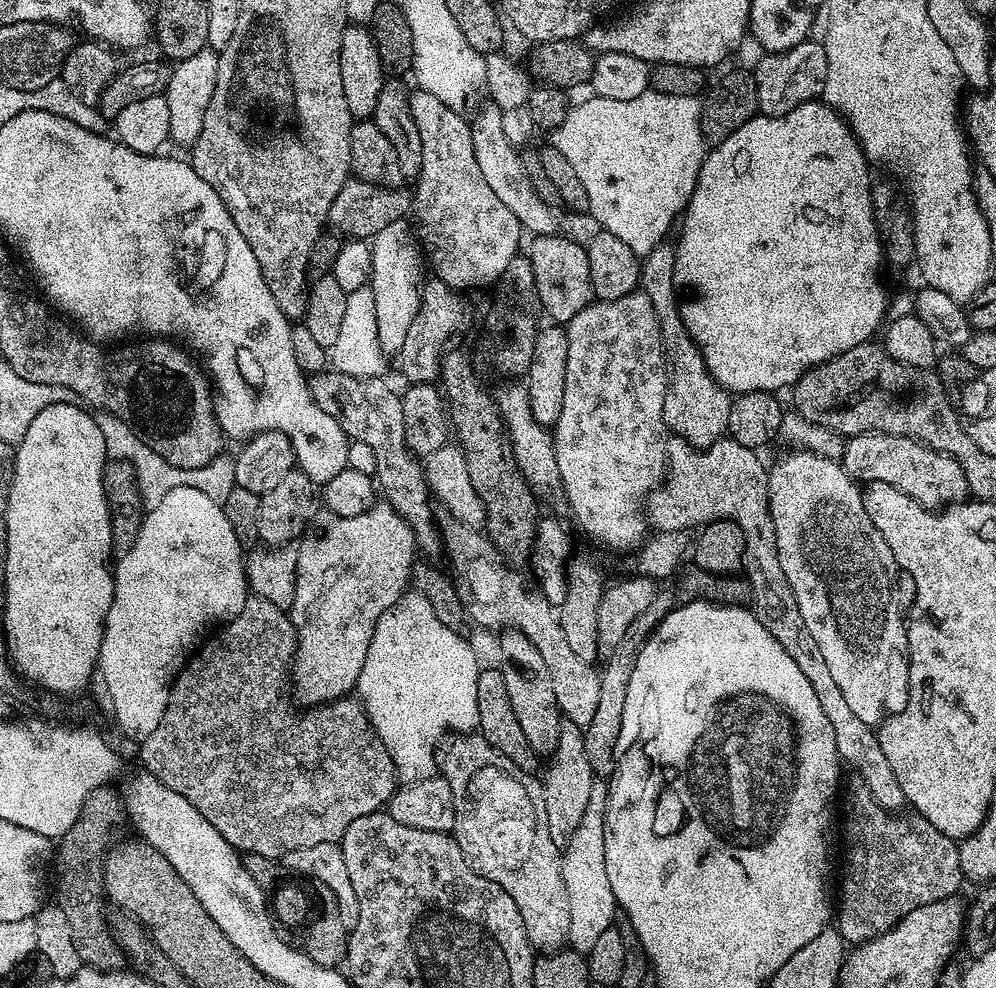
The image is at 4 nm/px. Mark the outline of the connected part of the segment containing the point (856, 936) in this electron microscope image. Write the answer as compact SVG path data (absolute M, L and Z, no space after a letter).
M861 788L851 794L846 816L848 852L842 876L842 894L836 902L836 929L845 943L855 946L892 929L912 909L943 900L945 895L955 895L965 881L961 866L959 843L942 834L925 819L916 816L910 820L898 818L881 807L870 791Z

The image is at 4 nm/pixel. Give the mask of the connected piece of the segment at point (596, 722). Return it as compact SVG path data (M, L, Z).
M664 592L657 593L656 599L646 606L646 610L641 615L634 618L629 629L623 634L621 641L607 655L609 656L608 664L605 668L603 666L600 672L601 684L597 711L595 711L587 727L583 729L586 754L590 758L593 773L599 777L609 777L615 768L616 746L618 734L621 733L627 687L630 686L630 674L634 674L637 656L641 652L642 646L655 632L657 625L669 615L673 607L674 601L668 595Z

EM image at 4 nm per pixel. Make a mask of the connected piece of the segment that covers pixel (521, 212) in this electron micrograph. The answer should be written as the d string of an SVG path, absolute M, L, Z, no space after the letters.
M492 102L486 103L477 120L471 121L474 156L478 158L478 170L495 196L504 203L514 218L518 218L521 229L532 236L554 236L561 231L560 220L549 201L536 189L536 180L526 174L518 148L512 145L513 137L503 128L503 112Z

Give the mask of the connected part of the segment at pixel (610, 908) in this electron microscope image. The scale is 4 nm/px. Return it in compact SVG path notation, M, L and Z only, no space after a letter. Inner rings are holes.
M593 783L590 790L590 803L586 805L586 814L582 814L582 822L578 822L578 830L574 830L572 837L567 840L560 862L562 878L566 882L566 894L570 902L568 944L580 950L590 949L594 946L594 942L598 942L598 937L607 928L612 927L612 919L618 910L614 890L610 890L610 881L606 874L604 818L607 811L607 783Z

